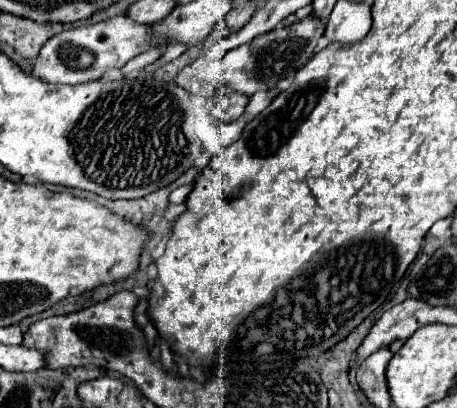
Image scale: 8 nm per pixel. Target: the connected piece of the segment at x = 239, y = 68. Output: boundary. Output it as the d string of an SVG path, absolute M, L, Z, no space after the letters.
M307 16L301 22L295 22L287 28L275 28L267 34L255 36L251 42L243 46L229 50L225 58L219 62L223 86L233 92L241 92L245 96L253 96L259 90L273 90L279 84L279 80L293 78L295 72L313 58L317 40L323 36L323 28L325 24L321 20Z

